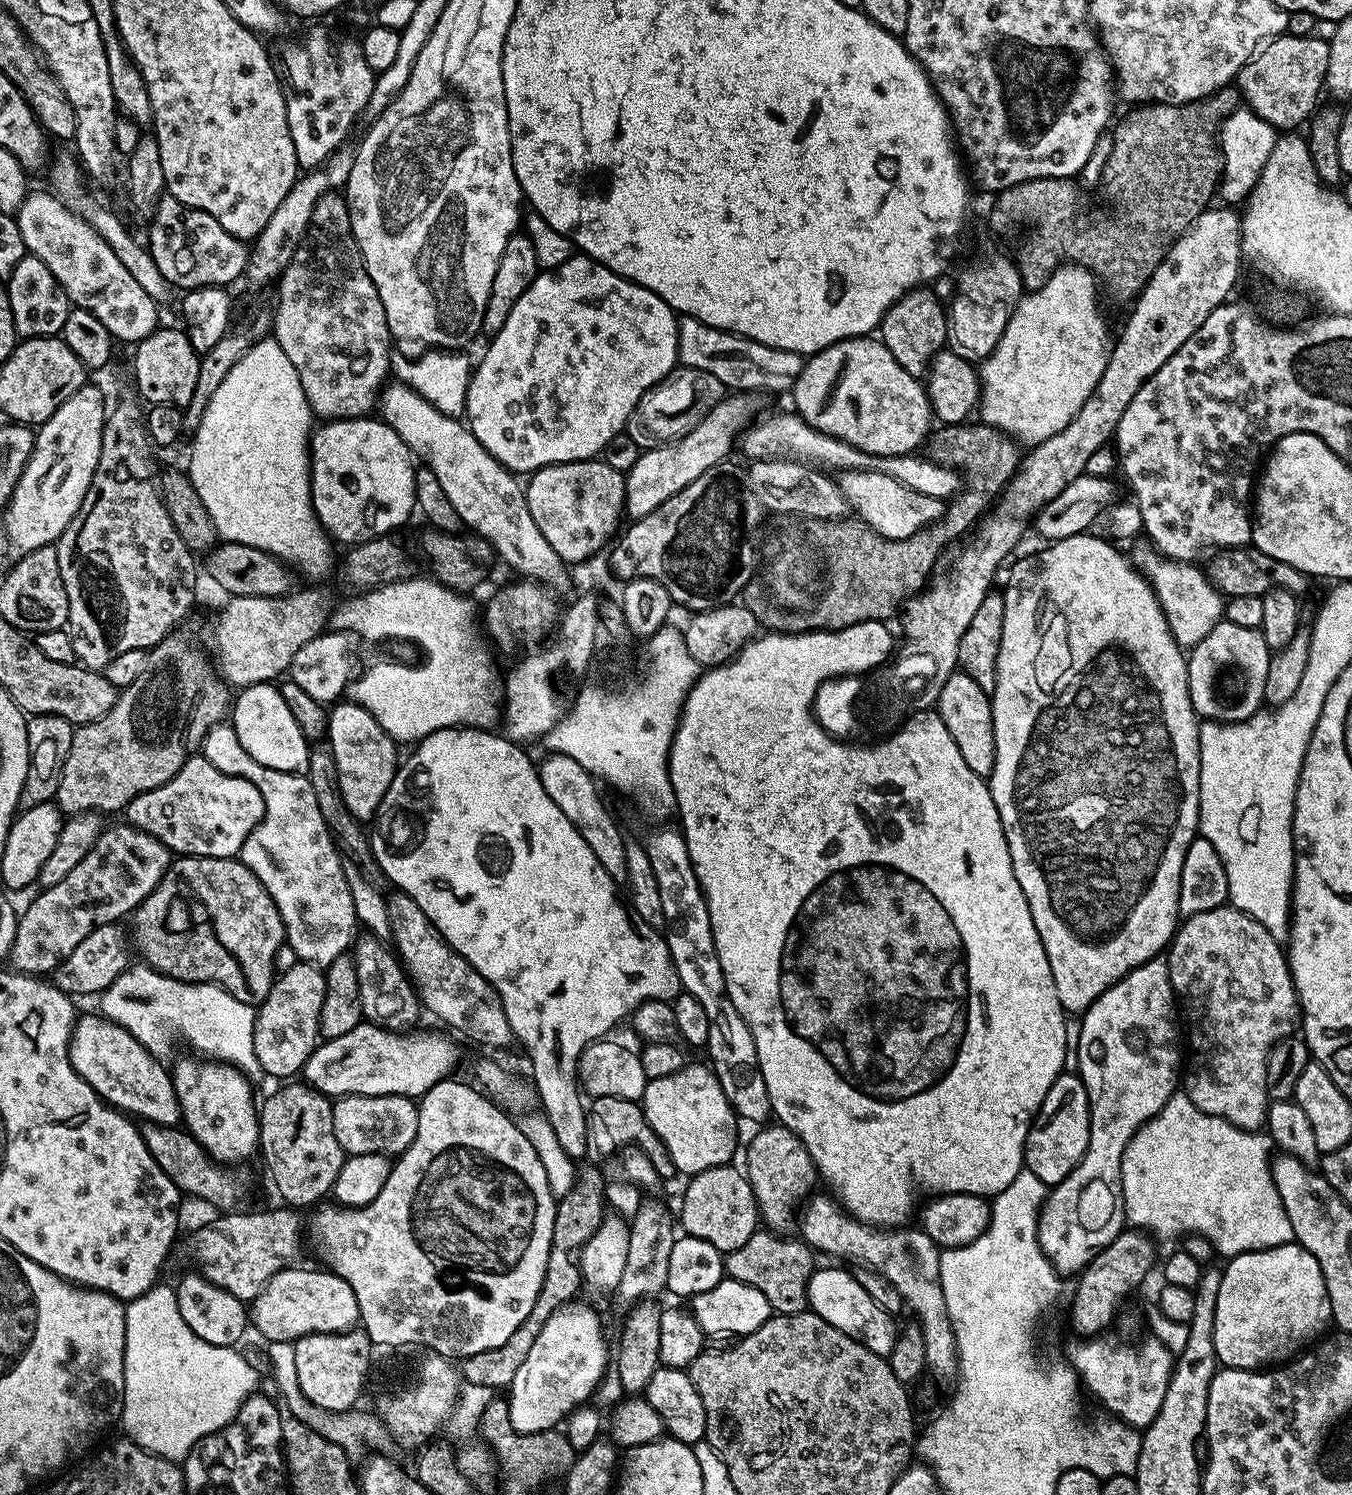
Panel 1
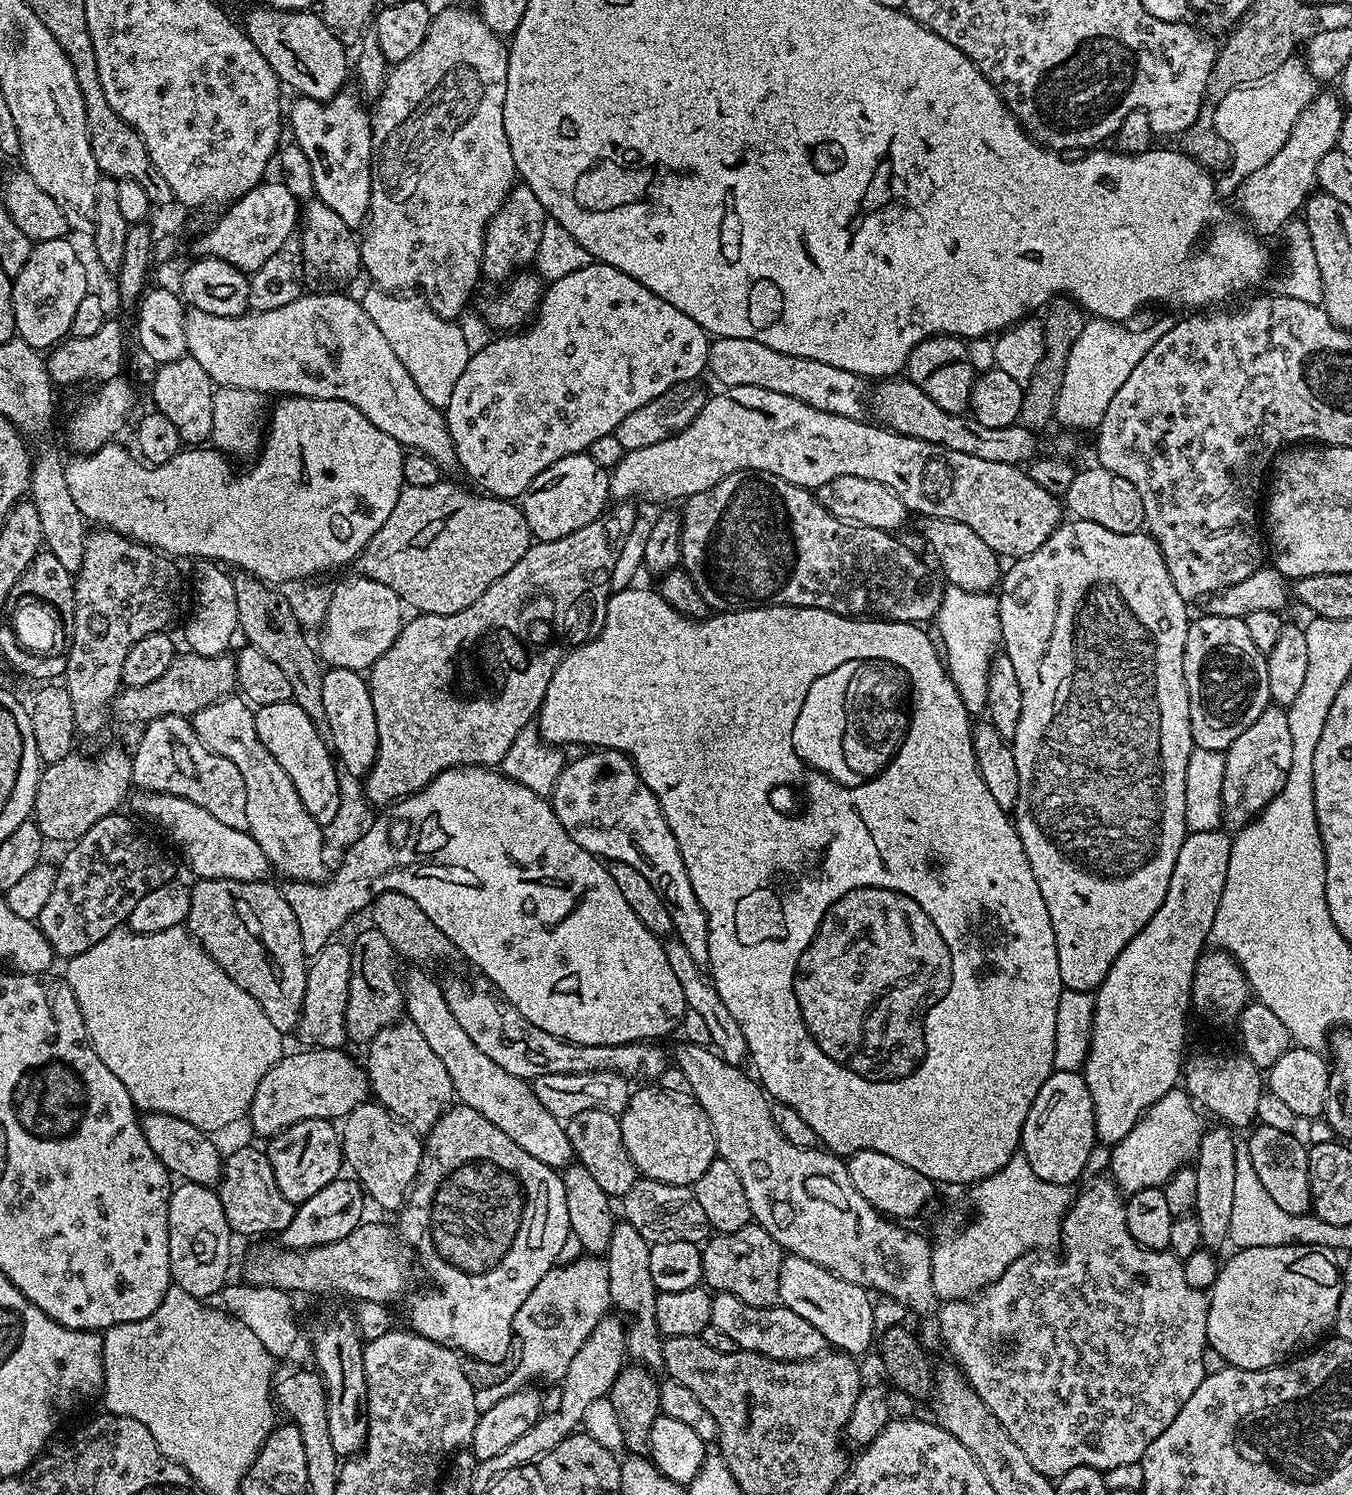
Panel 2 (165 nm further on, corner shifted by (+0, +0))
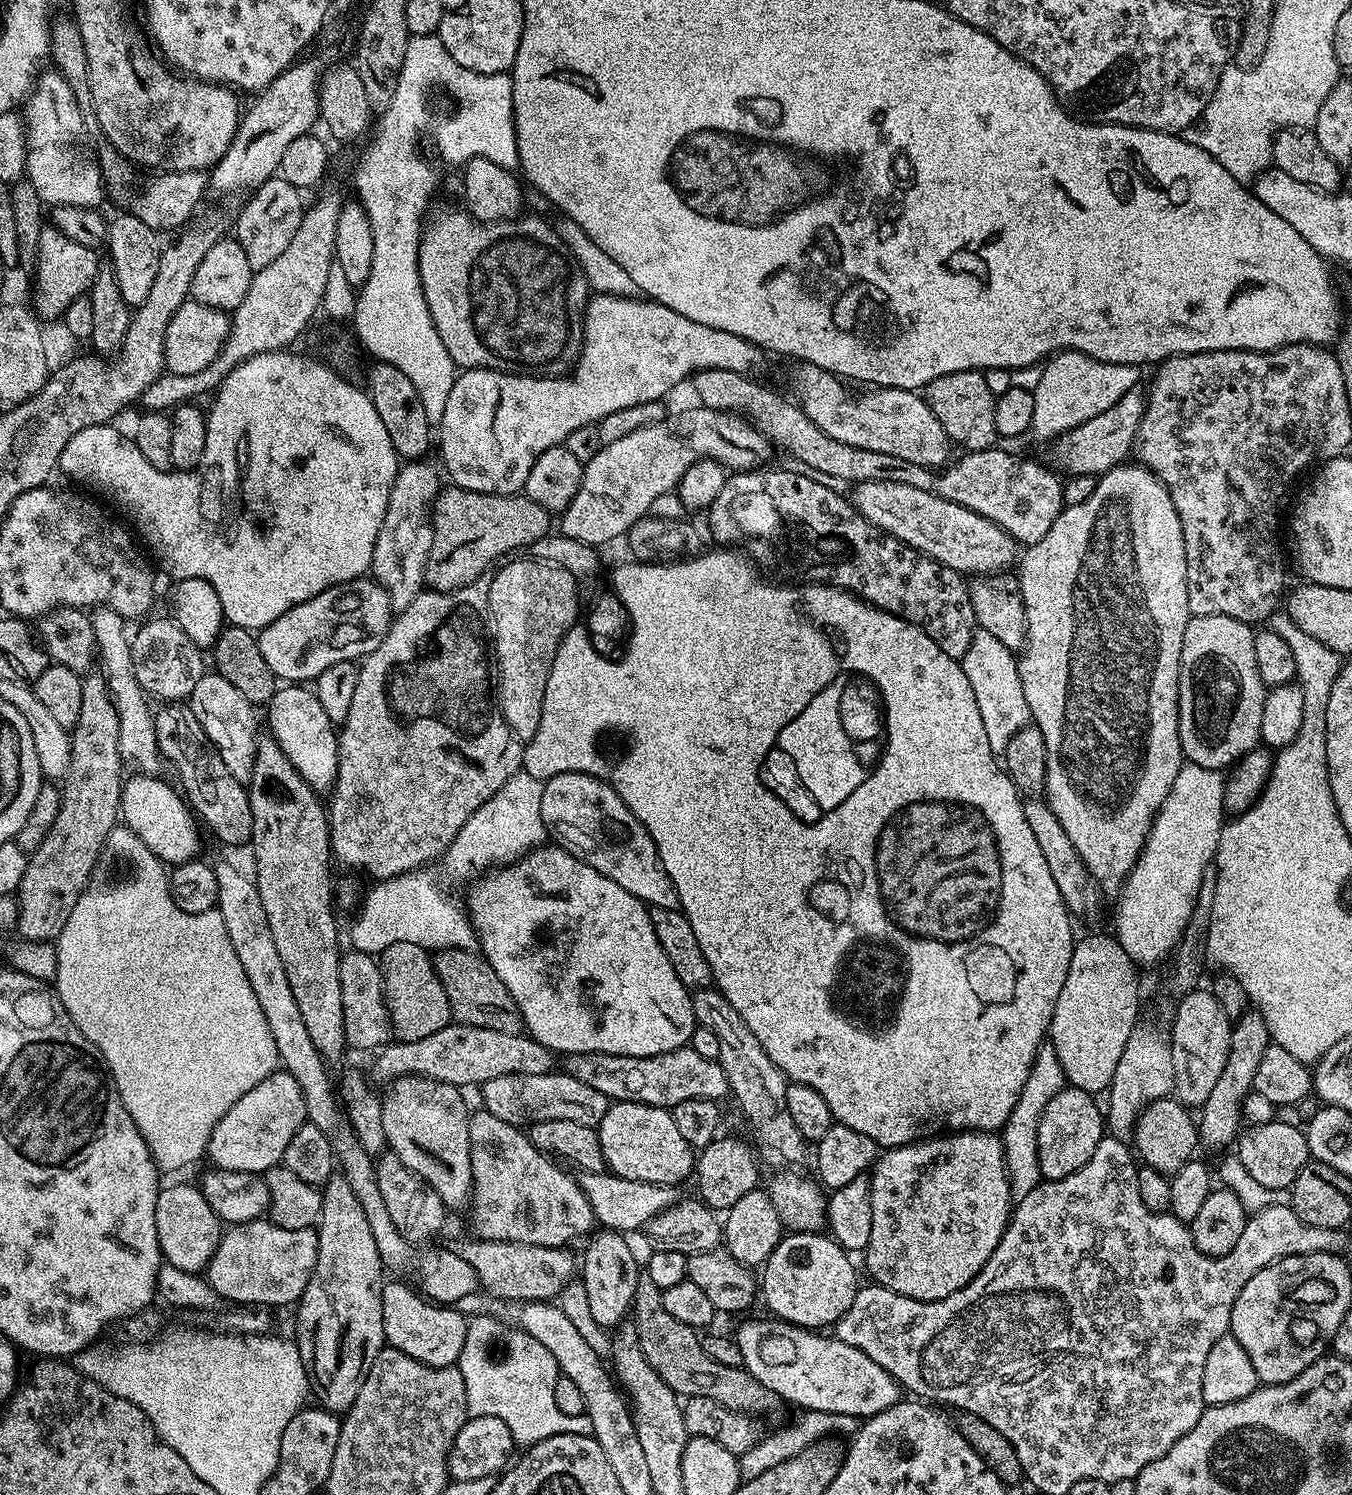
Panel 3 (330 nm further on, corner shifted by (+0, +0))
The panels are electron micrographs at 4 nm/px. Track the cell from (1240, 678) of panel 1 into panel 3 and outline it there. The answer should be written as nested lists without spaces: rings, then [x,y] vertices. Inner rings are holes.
[[[1192,616],[1180,659],[1180,741],[1185,761],[1224,770],[1257,747],[1265,695],[1254,662],[1253,625],[1225,616]]]

